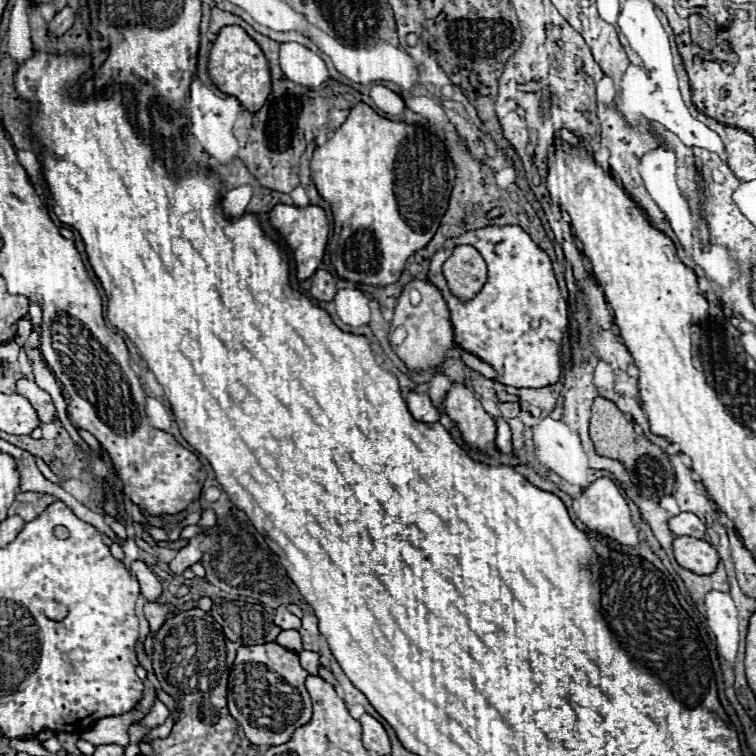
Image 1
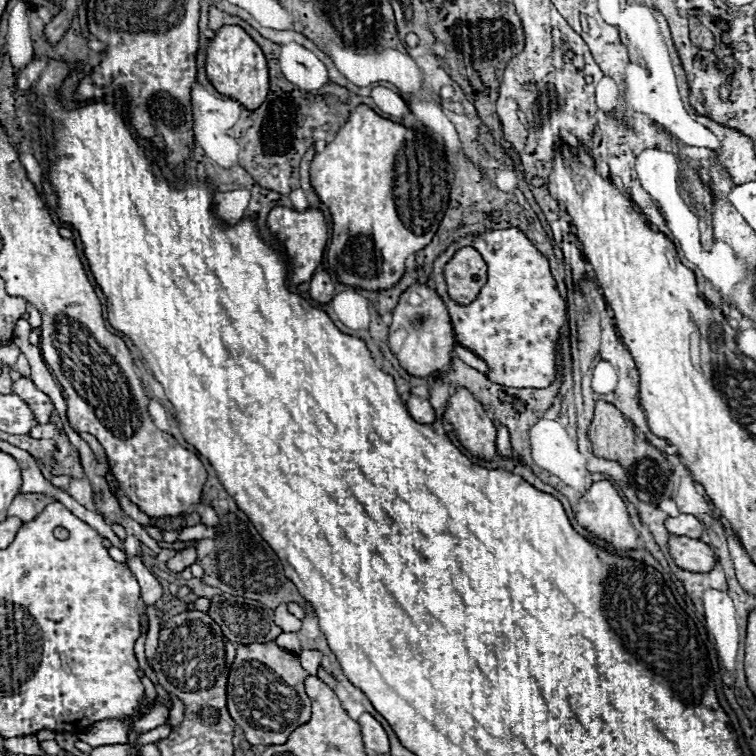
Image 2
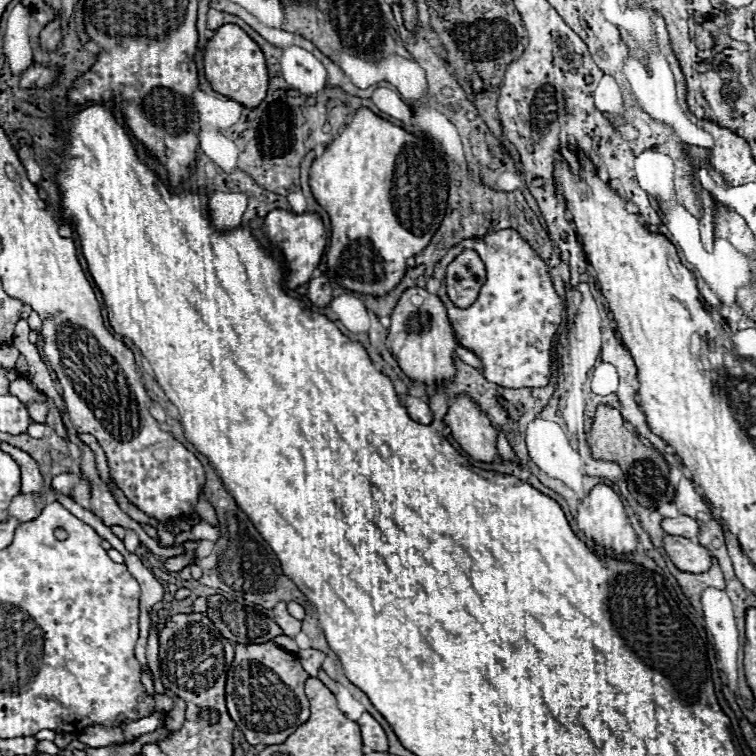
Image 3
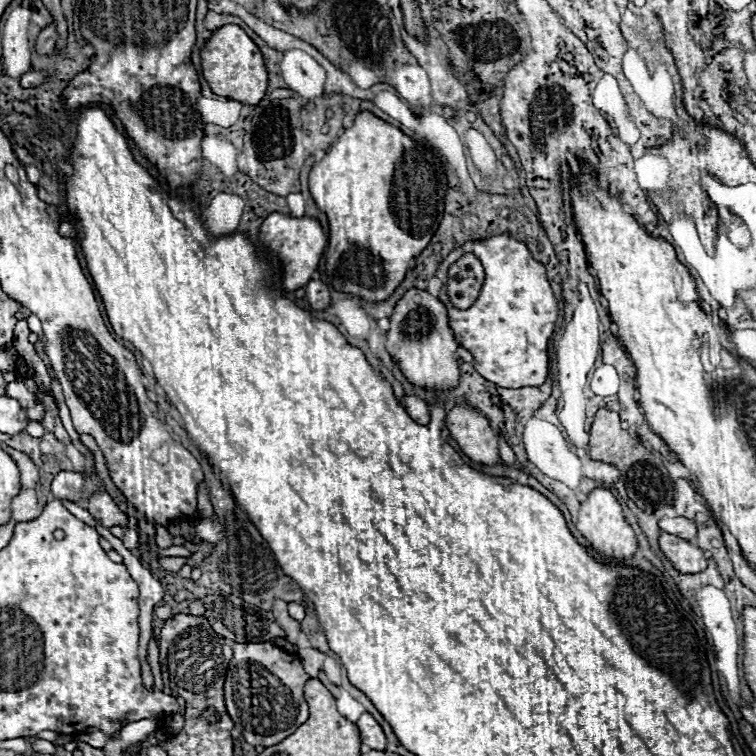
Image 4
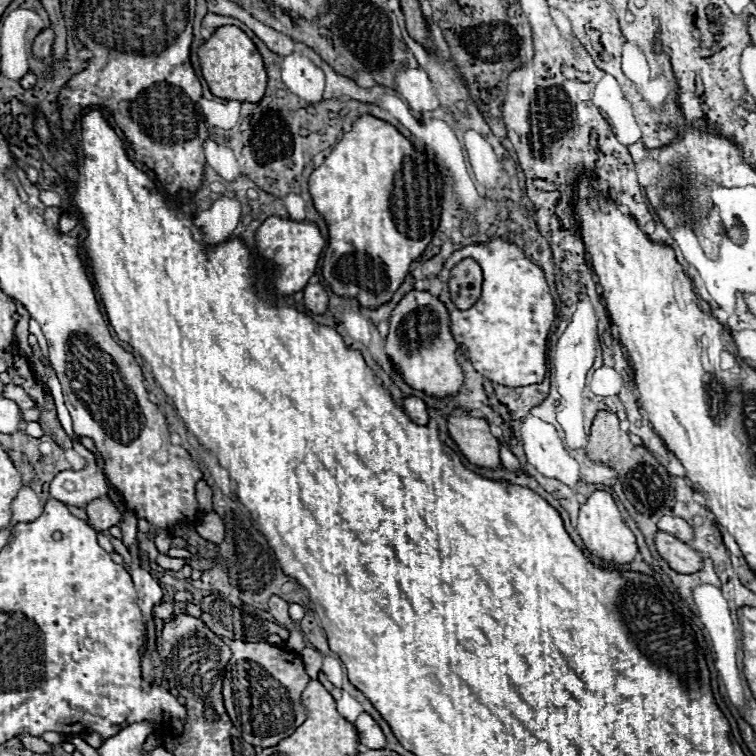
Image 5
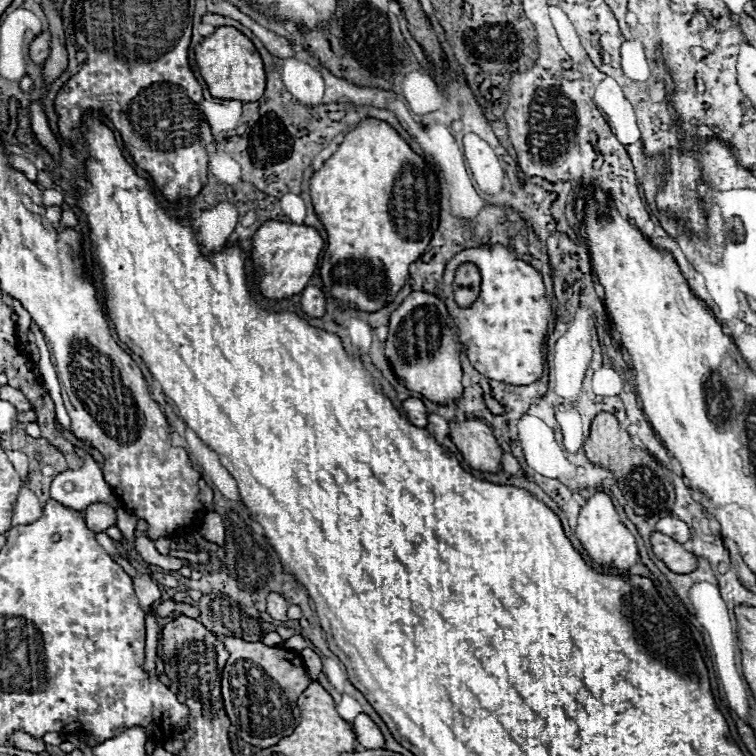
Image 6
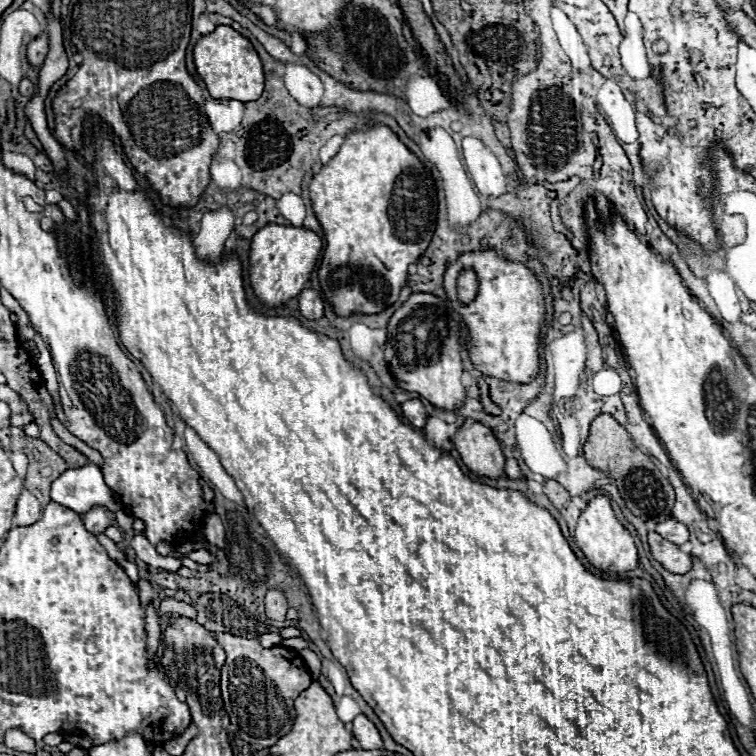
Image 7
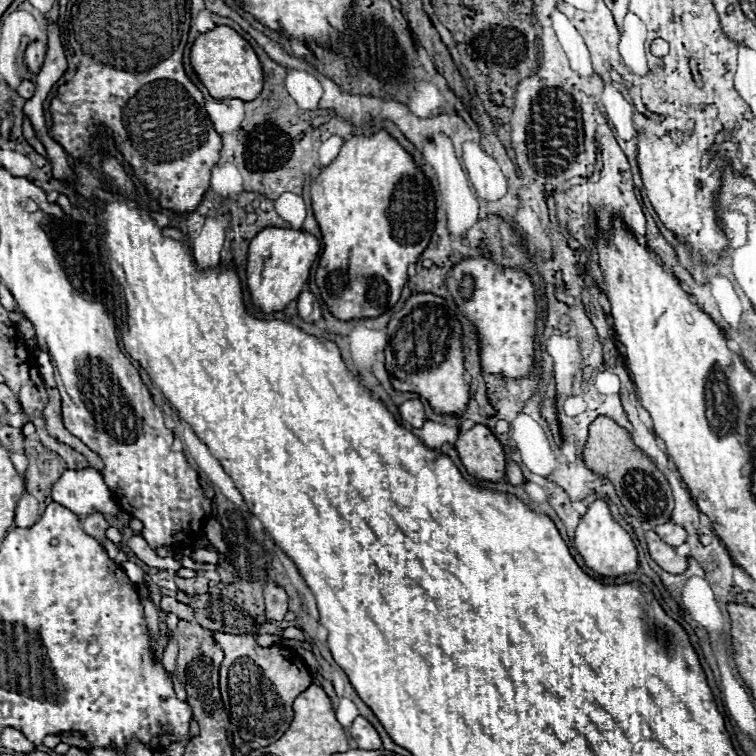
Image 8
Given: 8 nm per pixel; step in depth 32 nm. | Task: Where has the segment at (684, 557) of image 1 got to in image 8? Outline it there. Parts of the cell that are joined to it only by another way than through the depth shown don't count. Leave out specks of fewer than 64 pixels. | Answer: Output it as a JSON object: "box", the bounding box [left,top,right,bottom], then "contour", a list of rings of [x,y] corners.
{"box":[646,532,688,572],"contour":[[[646,532],[646,544],[650,550],[650,556],[666,570],[666,572],[686,572],[688,568],[688,556],[678,556],[676,548],[666,544],[656,532]]]}

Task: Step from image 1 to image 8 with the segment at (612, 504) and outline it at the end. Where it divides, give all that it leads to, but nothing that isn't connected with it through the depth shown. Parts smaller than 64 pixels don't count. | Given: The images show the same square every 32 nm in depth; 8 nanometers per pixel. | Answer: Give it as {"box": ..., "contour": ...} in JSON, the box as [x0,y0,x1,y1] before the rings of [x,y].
{"box":[574,498,638,578],"contour":[[[604,498],[594,500],[586,514],[580,518],[580,524],[576,528],[574,544],[584,558],[586,566],[596,572],[600,578],[618,578],[624,574],[630,574],[638,568],[638,552],[632,542],[632,536],[612,518],[612,512],[608,508],[608,502]]]}

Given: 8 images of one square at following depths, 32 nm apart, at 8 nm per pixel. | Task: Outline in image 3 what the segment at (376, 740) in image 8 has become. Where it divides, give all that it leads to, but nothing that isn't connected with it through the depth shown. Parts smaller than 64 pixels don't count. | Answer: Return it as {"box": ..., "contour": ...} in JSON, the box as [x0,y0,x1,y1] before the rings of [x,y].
{"box":[358,712,388,752],"contour":[[[364,712],[360,716],[358,724],[362,728],[362,742],[368,750],[372,750],[372,752],[386,752],[388,750],[386,732],[382,730],[382,726],[368,712]]]}

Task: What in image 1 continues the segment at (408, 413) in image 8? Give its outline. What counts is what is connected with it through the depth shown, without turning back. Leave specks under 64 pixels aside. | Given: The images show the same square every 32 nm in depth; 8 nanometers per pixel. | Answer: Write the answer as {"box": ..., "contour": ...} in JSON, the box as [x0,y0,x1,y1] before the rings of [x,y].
{"box":[406,392,444,422],"contour":[[[410,392],[406,396],[406,402],[408,402],[408,410],[412,412],[412,416],[416,420],[422,420],[422,422],[436,422],[442,418],[444,412],[440,412],[428,394],[424,392]]]}

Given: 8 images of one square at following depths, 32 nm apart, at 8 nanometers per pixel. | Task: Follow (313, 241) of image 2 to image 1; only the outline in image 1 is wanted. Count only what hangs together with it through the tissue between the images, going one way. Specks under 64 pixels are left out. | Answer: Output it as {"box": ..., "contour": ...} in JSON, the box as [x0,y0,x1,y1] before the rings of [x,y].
{"box":[270,204,330,280],"contour":[[[276,204],[274,210],[270,212],[270,220],[274,228],[280,232],[280,236],[286,240],[290,246],[294,260],[296,260],[296,280],[306,280],[310,278],[318,266],[324,260],[324,252],[328,246],[328,234],[330,234],[330,222],[326,216],[326,210],[322,206],[286,206],[286,204]]]}

